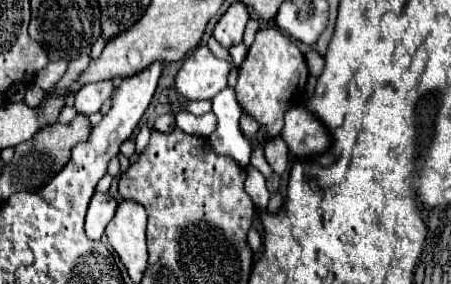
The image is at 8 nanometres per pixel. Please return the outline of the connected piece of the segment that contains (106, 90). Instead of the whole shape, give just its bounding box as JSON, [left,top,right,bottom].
[74,81,114,115]

